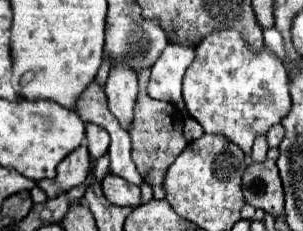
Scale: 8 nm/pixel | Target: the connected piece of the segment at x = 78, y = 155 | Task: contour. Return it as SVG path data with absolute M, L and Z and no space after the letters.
M81 144L57 166L57 176L53 180L41 180L37 182L37 186L47 194L47 198L59 196L69 188L81 186L89 174L89 168L91 168L91 158L87 146Z

